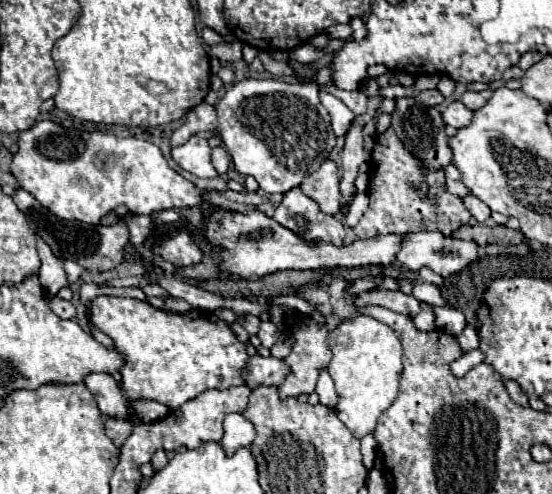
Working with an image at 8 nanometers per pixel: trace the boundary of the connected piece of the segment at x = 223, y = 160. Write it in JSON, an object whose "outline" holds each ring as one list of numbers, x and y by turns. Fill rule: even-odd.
{"outline":[[215,147,215,149,213,149,213,153,211,153,211,161,213,161,213,167,217,169,219,175,227,173,229,163,231,163,231,159,229,159,229,155,227,155,227,151,225,151,223,147]]}

